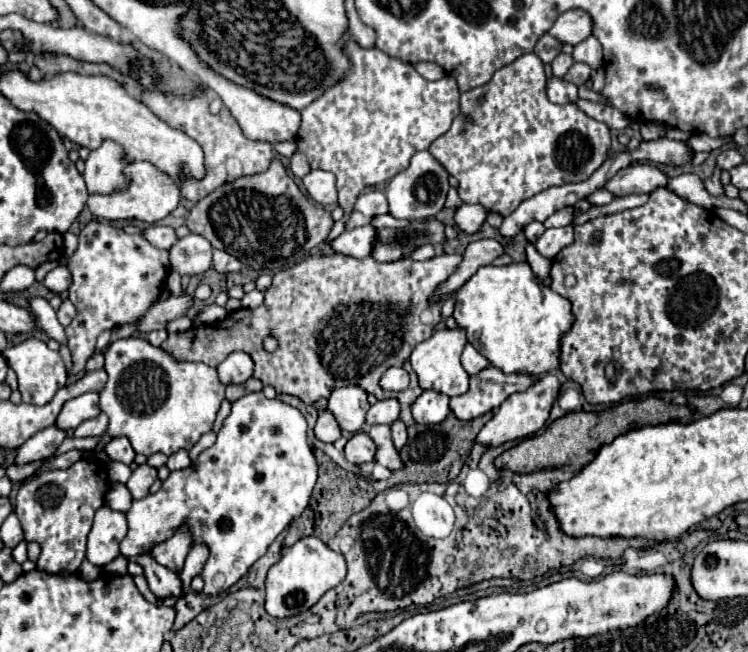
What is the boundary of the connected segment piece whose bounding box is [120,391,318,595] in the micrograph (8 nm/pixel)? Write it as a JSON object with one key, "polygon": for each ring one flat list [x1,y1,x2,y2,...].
{"polygon":[[262,391,248,393,232,403,230,415,224,419,218,439,210,449,204,449,196,463,188,469,172,471,158,493,150,493,132,503,128,517,128,535,120,543,120,553,127,558,150,553,156,543,170,539,178,527,188,525,194,545,206,545,210,557,202,567,204,593,218,595,248,573,268,549,268,545,288,527,288,523,306,509,316,485,316,459,306,437,306,417,292,405,280,399,268,399]]}

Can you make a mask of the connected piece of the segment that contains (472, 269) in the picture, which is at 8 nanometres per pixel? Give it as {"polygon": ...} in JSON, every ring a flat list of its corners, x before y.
{"polygon":[[482,239,482,241,470,243,464,251,464,261,460,263,458,271,436,291,436,299,442,293,450,293,450,291,460,289,480,267,490,265,496,257,500,257,504,253,506,251,504,251,502,243,498,243,496,239]]}

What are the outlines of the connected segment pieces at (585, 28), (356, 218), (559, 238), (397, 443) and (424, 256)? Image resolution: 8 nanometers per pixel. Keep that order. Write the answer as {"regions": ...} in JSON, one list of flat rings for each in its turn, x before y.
{"regions":[[[572,9,562,13,548,33,560,43,578,45,592,33,592,19,582,9]],[[352,211,350,213,350,217,348,217,348,221,346,221,346,231,352,231,352,229,356,229,356,227,362,227,362,225,368,225,372,219,370,217,364,217,362,213,358,213,358,211]],[[566,225,566,227,558,227,558,229,548,229,536,241,536,249,542,257,554,259,556,253,560,253,564,247,568,247,572,243,574,243,574,227]],[[398,419,398,421,394,421,394,423,390,425,390,429,392,429,392,441,394,441,394,447,400,449,400,447,404,445,404,441,406,441,406,425]],[[425,244,416,248,409,256,405,256,404,258,410,258,416,261,425,261,434,256,436,256,435,247,431,244]]]}

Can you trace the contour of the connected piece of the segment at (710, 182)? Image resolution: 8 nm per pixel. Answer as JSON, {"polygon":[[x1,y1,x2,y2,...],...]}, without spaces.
{"polygon":[[715,165,715,171,711,176,711,179,704,180,704,185,706,187,706,190,711,195,714,196,724,195,724,188,720,179,720,175,721,175,721,170,717,165]]}

